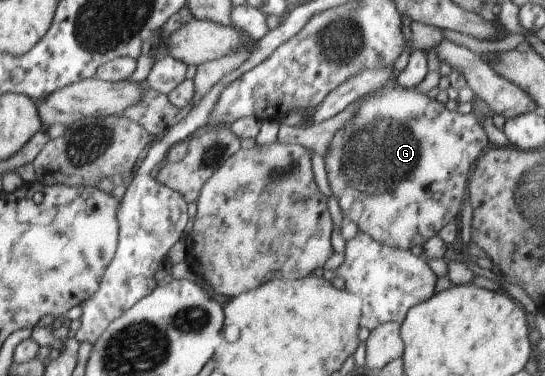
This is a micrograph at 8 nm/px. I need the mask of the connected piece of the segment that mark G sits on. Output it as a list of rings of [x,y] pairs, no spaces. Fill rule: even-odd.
[[[393,83],[382,90],[375,90],[369,96],[365,96],[361,100],[361,106],[359,106],[355,116],[347,122],[345,127],[339,128],[339,131],[335,132],[325,160],[326,171],[331,192],[333,192],[341,206],[345,222],[355,222],[360,230],[363,230],[365,234],[371,236],[373,240],[381,242],[381,244],[387,244],[387,246],[399,248],[399,250],[407,250],[413,248],[413,246],[423,247],[427,240],[439,234],[439,230],[444,227],[444,224],[453,222],[460,217],[461,202],[463,202],[465,192],[467,192],[467,183],[472,172],[473,162],[477,162],[490,145],[487,133],[485,133],[478,118],[472,112],[463,114],[459,111],[449,111],[436,98],[431,99],[427,94],[415,92],[414,88],[403,88],[401,85]]]

